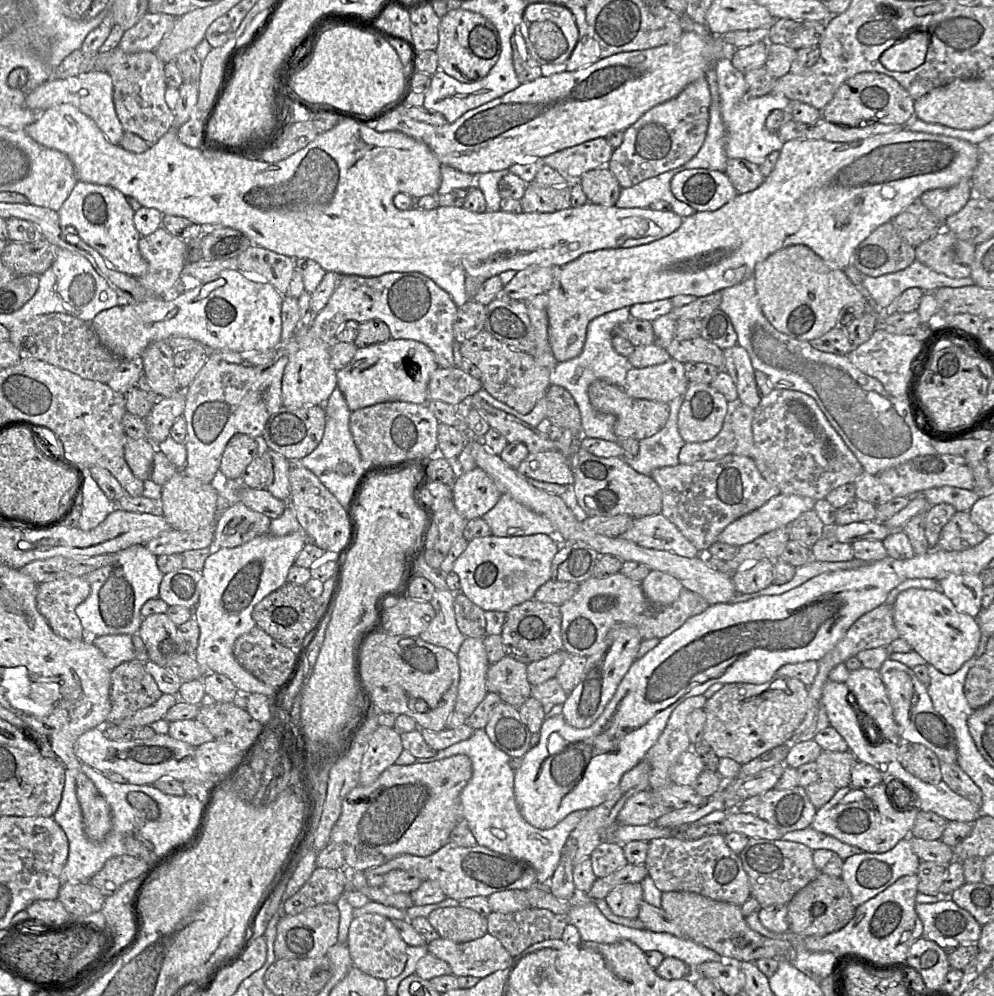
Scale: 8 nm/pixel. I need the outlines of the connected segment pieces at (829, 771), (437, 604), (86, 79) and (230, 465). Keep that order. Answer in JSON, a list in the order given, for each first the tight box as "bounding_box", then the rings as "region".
[{"bounding_box":[816,751,857,789],"region":[[[822,751],[816,762],[820,780],[832,784],[836,789],[850,785],[851,770],[857,759],[849,751]]]},{"bounding_box":[419,590,466,655],"region":[[[435,590],[430,600],[435,610],[435,617],[419,637],[425,642],[444,647],[456,655],[466,637],[457,626],[454,598],[455,594],[450,590]]]},{"bounding_box":[25,71,124,145],"region":[[[89,71],[67,79],[49,79],[26,95],[25,106],[35,113],[43,113],[59,104],[71,104],[89,117],[105,139],[112,145],[120,145],[124,129],[117,117],[113,102],[113,83],[107,72]]]},{"bounding_box":[219,433,259,480],"region":[[[236,433],[223,452],[219,472],[231,480],[240,479],[247,466],[259,455],[255,438]]]}]

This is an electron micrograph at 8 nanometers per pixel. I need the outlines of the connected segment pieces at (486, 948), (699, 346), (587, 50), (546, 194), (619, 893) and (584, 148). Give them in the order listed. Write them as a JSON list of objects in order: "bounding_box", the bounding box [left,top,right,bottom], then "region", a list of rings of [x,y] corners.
[{"bounding_box":[427,933,514,979],"region":[[[489,933],[464,943],[440,937],[429,942],[427,950],[447,962],[451,974],[456,977],[474,976],[481,979],[498,970],[504,970],[514,961],[514,957],[501,942]]]},{"bounding_box":[666,336,724,370],"region":[[[701,336],[691,340],[674,338],[666,348],[671,358],[681,362],[701,362],[713,365],[720,370],[724,368],[723,350]]]},{"bounding_box":[566,7,600,71],"region":[[[573,7],[573,16],[578,29],[578,41],[566,62],[566,71],[575,71],[600,59],[597,42],[591,36],[585,8]]]},{"bounding_box":[520,184,571,213],"region":[[[570,184],[563,186],[527,185],[520,199],[523,212],[552,213],[571,207]]]},{"bounding_box":[605,883,643,918],"region":[[[640,883],[618,885],[605,898],[612,912],[624,918],[638,918],[639,908],[643,899]]]},{"bounding_box":[541,137,613,182],"region":[[[599,137],[555,152],[541,161],[543,165],[557,170],[569,182],[579,181],[584,173],[606,166],[613,150],[605,137]]]}]

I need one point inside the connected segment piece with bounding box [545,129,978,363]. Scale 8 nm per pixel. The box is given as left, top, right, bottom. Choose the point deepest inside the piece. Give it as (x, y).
(830, 196)

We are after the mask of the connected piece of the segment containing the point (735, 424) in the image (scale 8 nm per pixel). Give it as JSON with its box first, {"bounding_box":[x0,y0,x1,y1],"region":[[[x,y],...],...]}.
{"bounding_box":[679,399,754,464],"region":[[[740,399],[728,402],[727,413],[720,432],[711,440],[685,443],[679,453],[681,464],[715,460],[726,455],[752,458],[752,420],[754,409]]]}

